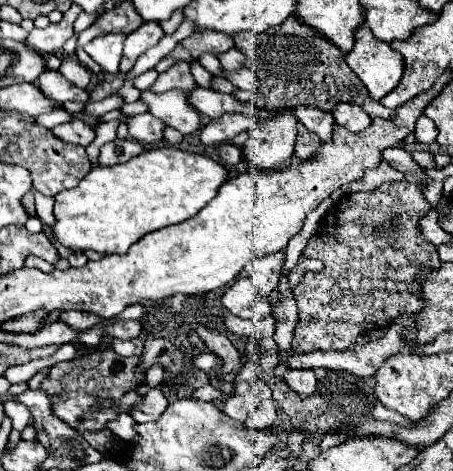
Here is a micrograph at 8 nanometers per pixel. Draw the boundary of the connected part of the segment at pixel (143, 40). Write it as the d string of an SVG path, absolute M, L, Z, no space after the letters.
M143 23L139 29L135 29L127 37L127 43L125 43L125 49L123 49L121 73L129 73L135 65L137 57L141 53L145 53L147 49L155 47L161 37L163 37L163 29L159 27L159 23Z

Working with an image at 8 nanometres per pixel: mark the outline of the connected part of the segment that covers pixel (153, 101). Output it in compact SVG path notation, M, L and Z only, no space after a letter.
M141 91L141 103L149 107L149 113L161 119L165 125L179 129L183 135L195 133L201 127L199 113L189 105L187 95L183 91L167 91L167 93L153 93Z

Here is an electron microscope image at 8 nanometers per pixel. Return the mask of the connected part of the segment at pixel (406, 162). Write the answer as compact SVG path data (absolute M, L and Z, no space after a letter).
M393 147L393 149L383 149L381 151L381 159L387 161L391 167L395 167L401 173L411 173L411 175L419 175L419 179L427 181L427 177L421 173L419 165L411 159L411 155L401 149L401 147Z

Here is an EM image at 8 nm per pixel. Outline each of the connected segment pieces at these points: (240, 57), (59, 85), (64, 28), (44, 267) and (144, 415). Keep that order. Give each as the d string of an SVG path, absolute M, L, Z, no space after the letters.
M231 47L229 51L225 53L219 53L217 59L221 61L221 67L225 71L239 71L243 67L247 67L247 61L249 61L249 55L245 55L241 49L237 47Z
M45 69L35 85L41 89L45 97L49 97L55 103L65 103L65 101L87 101L87 91L79 89L77 85L69 83L59 71L49 71Z
M73 5L67 11L67 17L63 17L59 23L51 23L45 29L33 29L27 35L27 43L31 47L35 47L41 55L49 55L49 53L59 53L61 47L65 45L67 39L73 37L73 21L77 19L77 15L81 13L81 7Z
M27 256L24 261L24 266L28 268L37 268L45 273L50 273L54 270L54 266L44 259L35 256Z
M151 389L147 391L145 395L145 401L143 401L143 407L139 409L133 409L131 417L137 421L137 423L143 423L143 421L155 421L161 417L161 413L167 409L169 401L167 397L163 395L161 389Z

